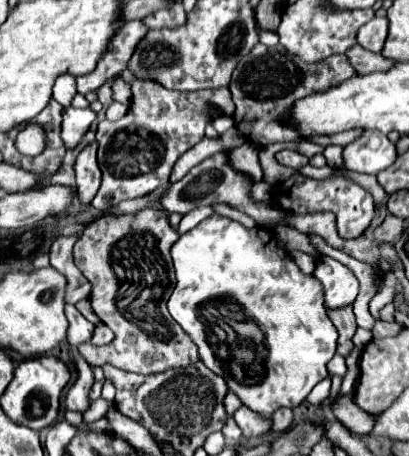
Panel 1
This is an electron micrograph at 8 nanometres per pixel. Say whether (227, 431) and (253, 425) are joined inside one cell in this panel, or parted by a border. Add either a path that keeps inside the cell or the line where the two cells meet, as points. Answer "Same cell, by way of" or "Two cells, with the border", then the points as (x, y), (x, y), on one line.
Two cells, with the border (233, 415), (234, 421), (236, 421), (238, 427), (241, 429), (244, 441)

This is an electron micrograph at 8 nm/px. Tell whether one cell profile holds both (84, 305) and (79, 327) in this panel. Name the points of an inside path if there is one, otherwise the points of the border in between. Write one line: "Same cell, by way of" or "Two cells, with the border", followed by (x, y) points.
Two cells, with the border (76, 306), (78, 308), (78, 311), (82, 313), (82, 315), (96, 327)

